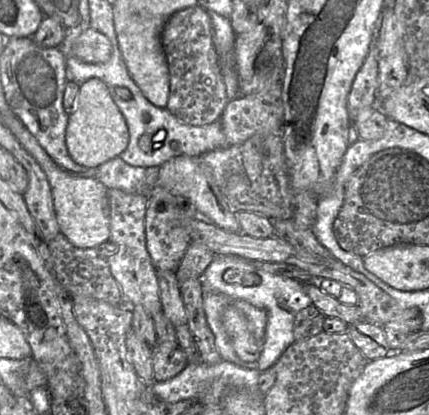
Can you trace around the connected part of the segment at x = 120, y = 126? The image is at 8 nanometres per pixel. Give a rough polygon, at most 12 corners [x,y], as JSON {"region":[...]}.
{"region":[[79,84],[65,133],[73,161],[97,168],[128,140],[109,86]]}

